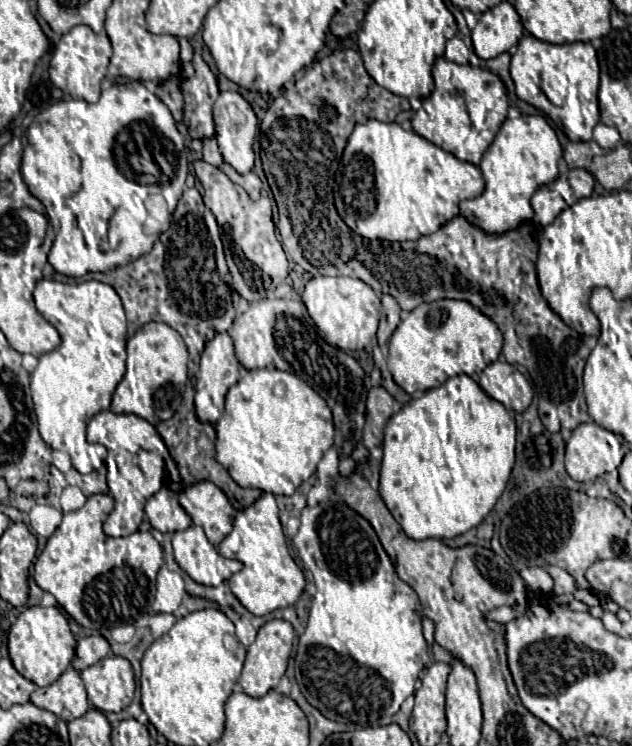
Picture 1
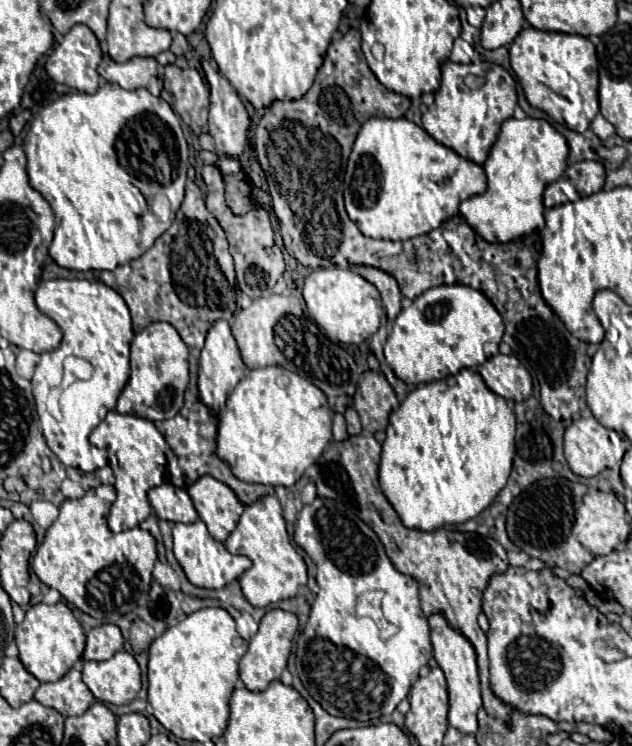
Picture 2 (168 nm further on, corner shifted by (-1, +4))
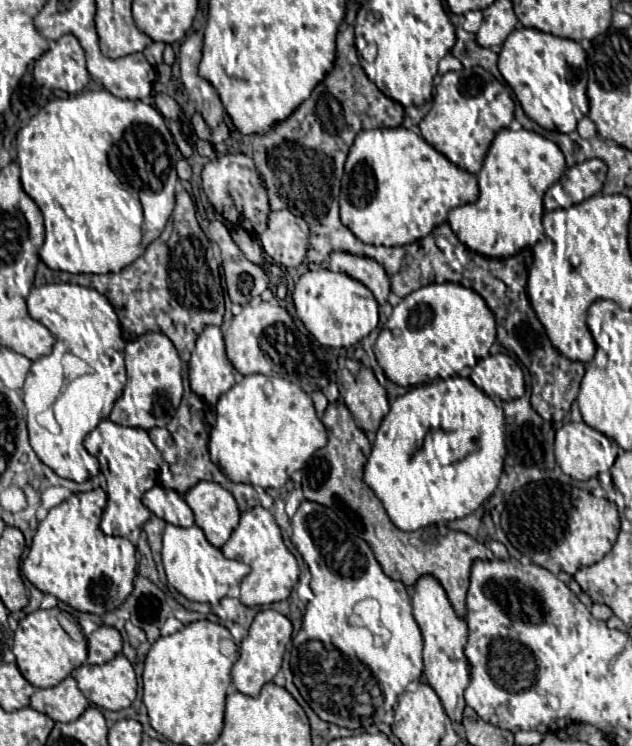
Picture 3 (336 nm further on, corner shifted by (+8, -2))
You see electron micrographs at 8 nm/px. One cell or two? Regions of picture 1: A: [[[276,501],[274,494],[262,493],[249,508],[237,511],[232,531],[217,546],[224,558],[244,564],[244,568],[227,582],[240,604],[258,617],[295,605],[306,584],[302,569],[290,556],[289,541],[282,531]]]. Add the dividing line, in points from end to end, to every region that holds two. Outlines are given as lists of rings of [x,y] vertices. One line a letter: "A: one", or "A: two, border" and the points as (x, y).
A: one

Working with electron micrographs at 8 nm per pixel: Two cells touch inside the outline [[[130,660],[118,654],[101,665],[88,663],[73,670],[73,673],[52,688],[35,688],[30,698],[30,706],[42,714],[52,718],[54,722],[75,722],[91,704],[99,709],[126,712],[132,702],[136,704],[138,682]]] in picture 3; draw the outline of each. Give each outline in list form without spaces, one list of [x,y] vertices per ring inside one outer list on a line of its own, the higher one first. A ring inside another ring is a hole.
[[[122,653],[101,665],[84,663],[72,675],[80,692],[99,709],[126,712],[124,708],[137,702],[136,673]]]
[[[71,674],[52,688],[35,688],[29,705],[54,722],[69,723],[75,722],[91,704]]]

